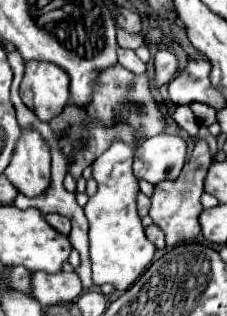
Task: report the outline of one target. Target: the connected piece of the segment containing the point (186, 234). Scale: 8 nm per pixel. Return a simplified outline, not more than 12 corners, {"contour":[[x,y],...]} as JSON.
{"contour":[[197,139],[185,171],[159,183],[149,217],[167,247],[201,233],[203,179],[211,165]]}

